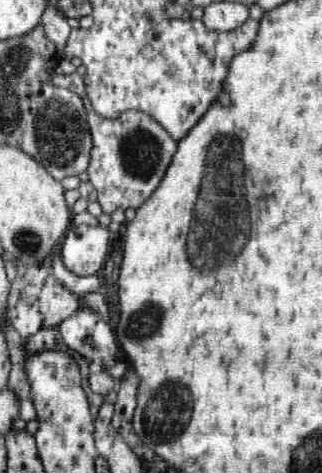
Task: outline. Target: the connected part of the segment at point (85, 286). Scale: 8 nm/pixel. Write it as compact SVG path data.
M61 244L57 246L55 252L50 256L46 264L52 269L55 279L59 280L67 290L83 295L95 291L101 291L101 276L77 276L66 268L61 258Z

